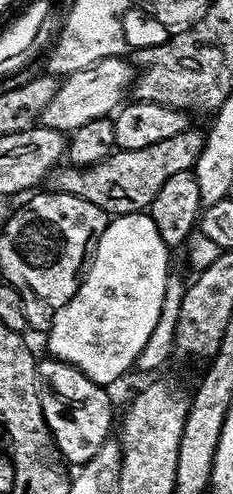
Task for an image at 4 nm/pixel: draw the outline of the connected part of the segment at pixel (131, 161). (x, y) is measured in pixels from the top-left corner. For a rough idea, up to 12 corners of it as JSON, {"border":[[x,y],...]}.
{"border":[[189,127],[96,165],[48,174],[54,193],[109,215],[142,213],[166,179],[194,169],[203,132]]}

